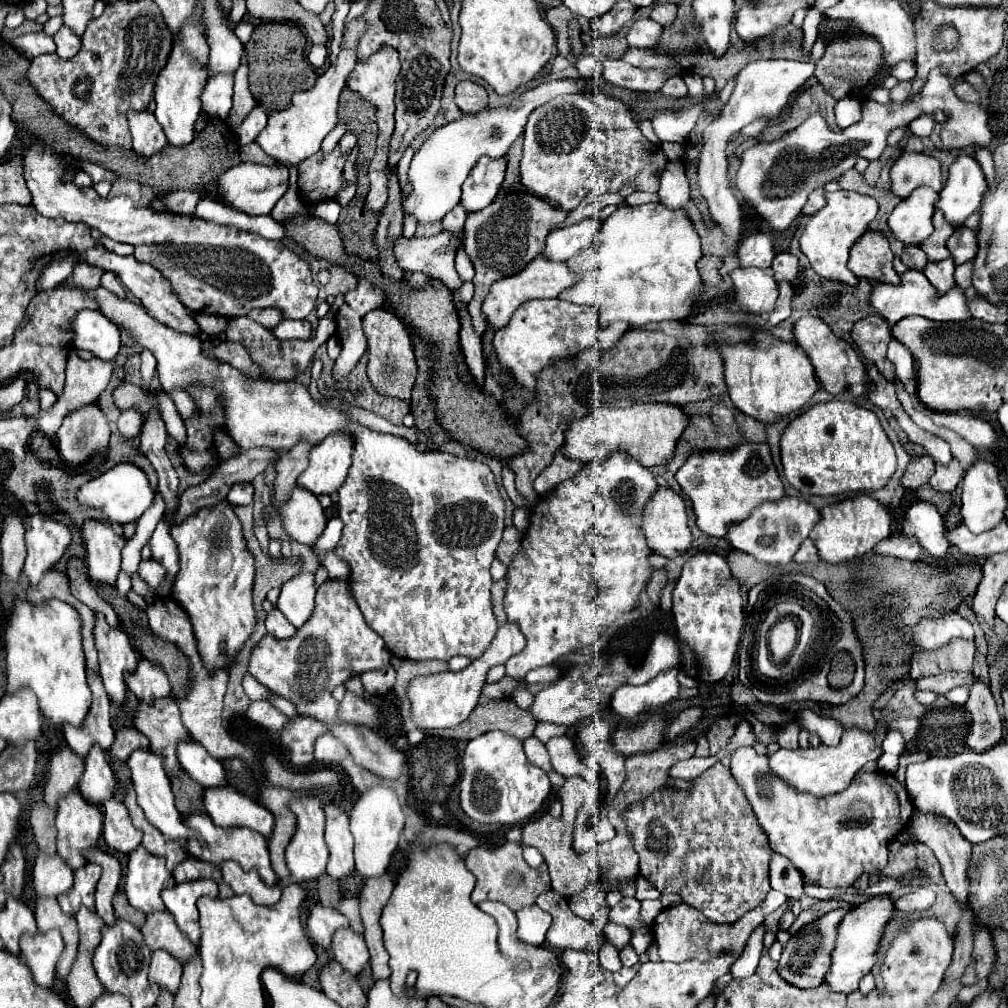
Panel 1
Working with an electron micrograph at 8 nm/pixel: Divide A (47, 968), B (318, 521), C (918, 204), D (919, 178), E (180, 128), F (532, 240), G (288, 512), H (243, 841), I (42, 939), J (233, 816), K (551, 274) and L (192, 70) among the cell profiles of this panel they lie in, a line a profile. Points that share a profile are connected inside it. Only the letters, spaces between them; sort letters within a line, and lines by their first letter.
A I
B G
C
D
E L
F
H
J
K

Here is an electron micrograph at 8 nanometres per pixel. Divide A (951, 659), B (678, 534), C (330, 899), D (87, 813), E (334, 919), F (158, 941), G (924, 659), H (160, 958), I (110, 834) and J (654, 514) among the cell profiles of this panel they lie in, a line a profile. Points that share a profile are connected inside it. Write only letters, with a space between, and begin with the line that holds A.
A G
B J
C
D
E
F
H
I

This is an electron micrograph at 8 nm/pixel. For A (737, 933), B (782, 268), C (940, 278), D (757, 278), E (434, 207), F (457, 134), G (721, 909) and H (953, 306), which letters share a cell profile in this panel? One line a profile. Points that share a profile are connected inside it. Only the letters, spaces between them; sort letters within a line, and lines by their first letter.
A
B
C
D
E F
G
H

